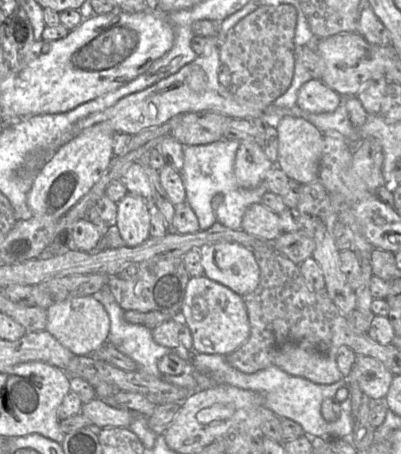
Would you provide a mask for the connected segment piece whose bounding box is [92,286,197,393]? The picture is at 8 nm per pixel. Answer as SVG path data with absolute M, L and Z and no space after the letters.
M107 286L103 287L92 296L104 306L105 310L109 315L110 331L107 343L112 344L118 351L133 359L138 365L138 371L155 376L174 386L184 387L186 390L189 391L189 393L193 393L197 390L196 382L193 376L190 374L190 361L186 361L185 372L178 376L162 374L159 371L157 367L158 360L162 356L169 354L170 352L175 350L157 344L152 337L151 330L143 324L132 324L127 322L124 318L125 311L117 304L113 294L109 291Z

